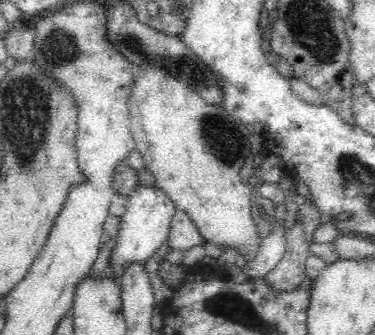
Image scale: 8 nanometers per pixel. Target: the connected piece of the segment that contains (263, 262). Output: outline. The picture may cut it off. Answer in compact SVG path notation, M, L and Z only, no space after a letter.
M272 224L271 233L263 237L256 256L242 268L246 280L265 280L266 275L283 259L285 255L285 227L282 224Z

